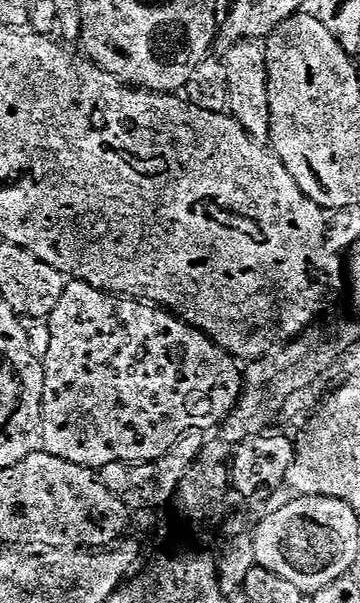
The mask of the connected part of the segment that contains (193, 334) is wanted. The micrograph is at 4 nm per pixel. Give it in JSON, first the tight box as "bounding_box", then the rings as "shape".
{"bounding_box":[38,279,242,469],"shape":[[[72,279],[65,282],[62,301],[54,305],[47,320],[50,327],[50,347],[42,357],[44,404],[38,407],[39,433],[42,449],[54,457],[62,457],[62,461],[70,461],[74,465],[82,465],[89,469],[101,469],[114,462],[155,463],[157,459],[170,454],[172,448],[185,435],[192,432],[208,433],[211,427],[219,428],[240,399],[242,367],[236,356],[230,354],[225,347],[220,347],[209,335],[185,323],[179,315],[155,303],[102,291],[99,287],[82,282],[81,279]]]}

